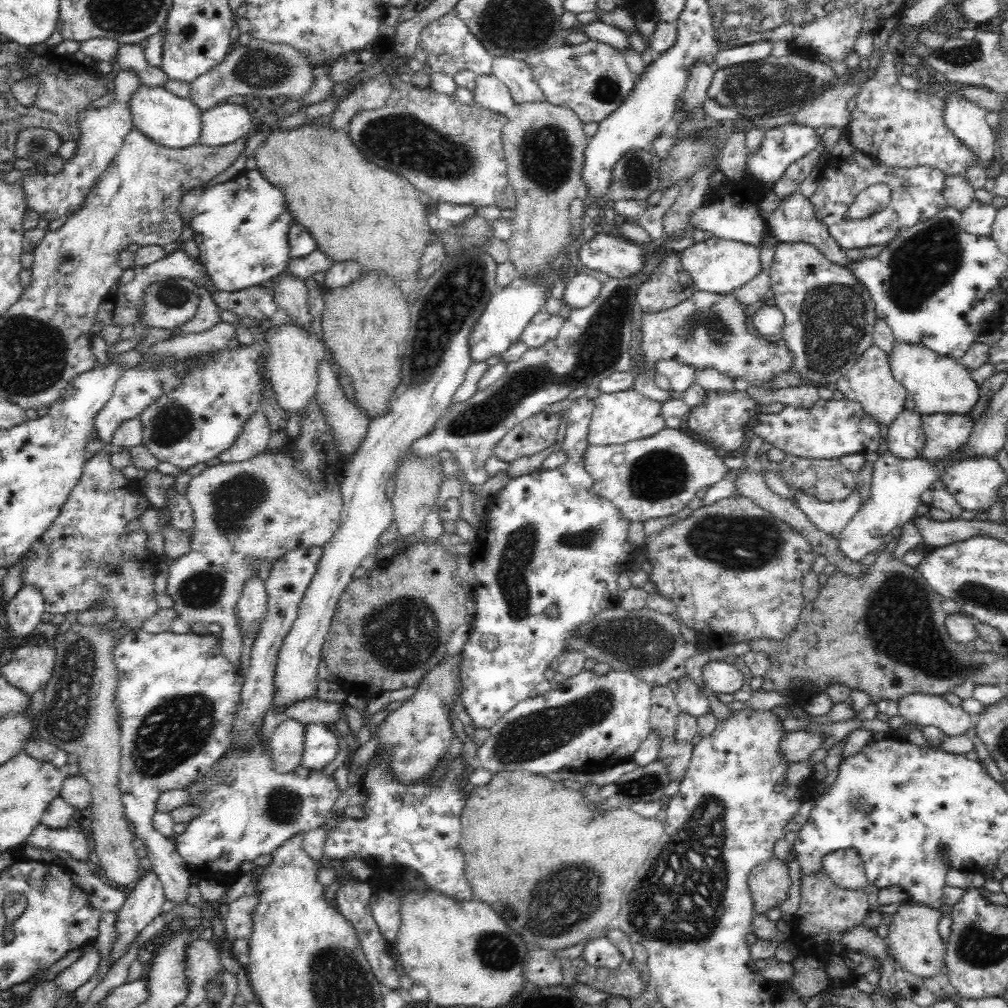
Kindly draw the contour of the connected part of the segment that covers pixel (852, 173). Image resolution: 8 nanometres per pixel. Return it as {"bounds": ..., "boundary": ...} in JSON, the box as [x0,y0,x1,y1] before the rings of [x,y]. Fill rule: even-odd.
{"bounds":[809,158,947,252],"boundary":[[[830,158],[822,171],[818,189],[809,199],[816,208],[818,219],[828,227],[831,238],[834,238],[842,252],[846,252],[855,248],[887,245],[900,231],[908,230],[918,222],[924,222],[942,212],[947,207],[943,195],[946,180],[947,177],[936,168],[916,166],[910,169],[896,169],[875,162],[874,167],[866,171],[859,168],[856,163],[848,165],[844,160]],[[879,183],[890,186],[892,194],[890,204],[882,212],[876,212],[868,218],[846,217],[856,196],[866,188]]]}

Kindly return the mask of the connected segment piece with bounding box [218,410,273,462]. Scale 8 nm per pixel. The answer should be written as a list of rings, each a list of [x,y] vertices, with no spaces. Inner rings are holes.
[[[260,410],[253,412],[233,444],[222,451],[218,458],[224,462],[246,461],[268,447],[272,433],[266,415]]]

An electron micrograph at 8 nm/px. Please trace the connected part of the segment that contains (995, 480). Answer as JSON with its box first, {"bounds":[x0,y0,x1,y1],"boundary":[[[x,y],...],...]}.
{"bounds":[940,458,1007,510],"boundary":[[[976,458],[960,464],[948,464],[948,470],[940,478],[948,485],[948,492],[958,500],[964,510],[983,509],[997,500],[1004,500],[994,494],[999,486],[1006,485],[1007,477],[996,459]]]}

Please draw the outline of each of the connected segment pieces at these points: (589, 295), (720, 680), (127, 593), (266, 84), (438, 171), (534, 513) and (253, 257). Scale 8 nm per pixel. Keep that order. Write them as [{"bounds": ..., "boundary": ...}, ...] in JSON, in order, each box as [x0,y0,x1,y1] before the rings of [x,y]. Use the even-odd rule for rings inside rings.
[{"bounds":[561,272,602,310],"boundary":[[[570,272],[561,302],[572,310],[586,308],[600,292],[602,282],[584,272]]]},{"bounds":[703,660,744,694],"boundary":[[[724,660],[706,662],[703,666],[703,679],[705,686],[716,694],[734,694],[744,682],[742,673]]]},{"bounds":[24,452,158,631],"boundary":[[[100,452],[87,459],[82,476],[74,486],[70,496],[62,505],[58,516],[42,534],[42,544],[35,542],[38,552],[32,562],[24,562],[25,586],[38,586],[45,597],[46,611],[65,615],[71,611],[85,611],[93,608],[116,606],[118,617],[137,631],[144,621],[158,610],[155,600],[154,582],[157,575],[155,556],[145,547],[146,531],[136,529],[126,533],[124,526],[130,520],[138,518],[146,508],[153,507],[146,499],[138,496],[141,486],[135,480],[126,479],[120,470],[112,468],[109,456]]]},{"bounds":[188,38,314,113],"boundary":[[[252,38],[247,47],[240,45],[239,49],[227,55],[216,68],[189,83],[188,99],[198,107],[200,113],[230,100],[258,97],[267,99],[281,95],[287,96],[289,100],[298,101],[314,81],[312,68],[297,50],[285,44],[270,44]]]},{"bounds":[349,77,517,210],"boundary":[[[398,77],[392,78],[392,81],[394,92],[384,107],[357,113],[350,122],[352,126],[349,136],[361,154],[370,160],[369,163],[403,177],[416,191],[426,193],[430,203],[451,202],[458,206],[470,204],[477,210],[484,206],[514,209],[517,198],[507,176],[507,157],[502,141],[503,128],[509,119],[477,103],[465,104],[457,99],[455,93],[448,95],[430,86],[416,89]]]},{"bounds":[460,397,638,729],"boundary":[[[587,397],[577,398],[567,411],[568,428],[565,439],[561,445],[566,455],[566,462],[554,469],[541,468],[530,474],[524,474],[515,478],[510,477],[508,483],[500,492],[487,498],[489,503],[487,504],[488,512],[486,512],[486,520],[484,520],[484,523],[478,528],[475,551],[471,555],[477,583],[474,590],[476,614],[474,614],[474,622],[471,624],[468,643],[461,652],[465,662],[462,666],[462,672],[460,672],[461,686],[463,686],[463,692],[460,696],[465,710],[470,714],[470,717],[472,717],[472,721],[474,721],[475,729],[492,729],[496,722],[515,704],[528,698],[528,694],[545,679],[544,672],[550,668],[549,665],[552,661],[558,658],[558,656],[565,654],[567,645],[569,644],[568,640],[574,636],[574,632],[578,631],[588,622],[592,622],[592,620],[597,618],[602,612],[611,610],[618,605],[617,601],[620,592],[617,586],[618,576],[620,576],[622,572],[627,572],[630,565],[634,563],[634,555],[638,551],[638,548],[628,541],[632,521],[626,518],[626,515],[624,515],[620,509],[616,508],[608,499],[599,497],[591,491],[594,479],[592,479],[592,475],[590,475],[588,469],[586,469],[584,454],[586,454],[588,446],[591,445],[590,441],[588,441],[588,430],[594,406],[594,399]],[[484,634],[494,634],[494,636],[498,638],[498,642],[500,642],[500,647],[494,650],[494,652],[486,652],[480,644],[480,638],[482,638]]]},{"bounds":[180,170,294,292],"boundary":[[[256,170],[240,171],[236,177],[208,189],[194,189],[184,195],[180,204],[182,220],[191,220],[193,238],[200,248],[200,260],[206,267],[206,273],[222,291],[234,292],[264,283],[286,271],[291,262],[288,232],[294,215],[288,210],[283,193],[268,183]]]}]

